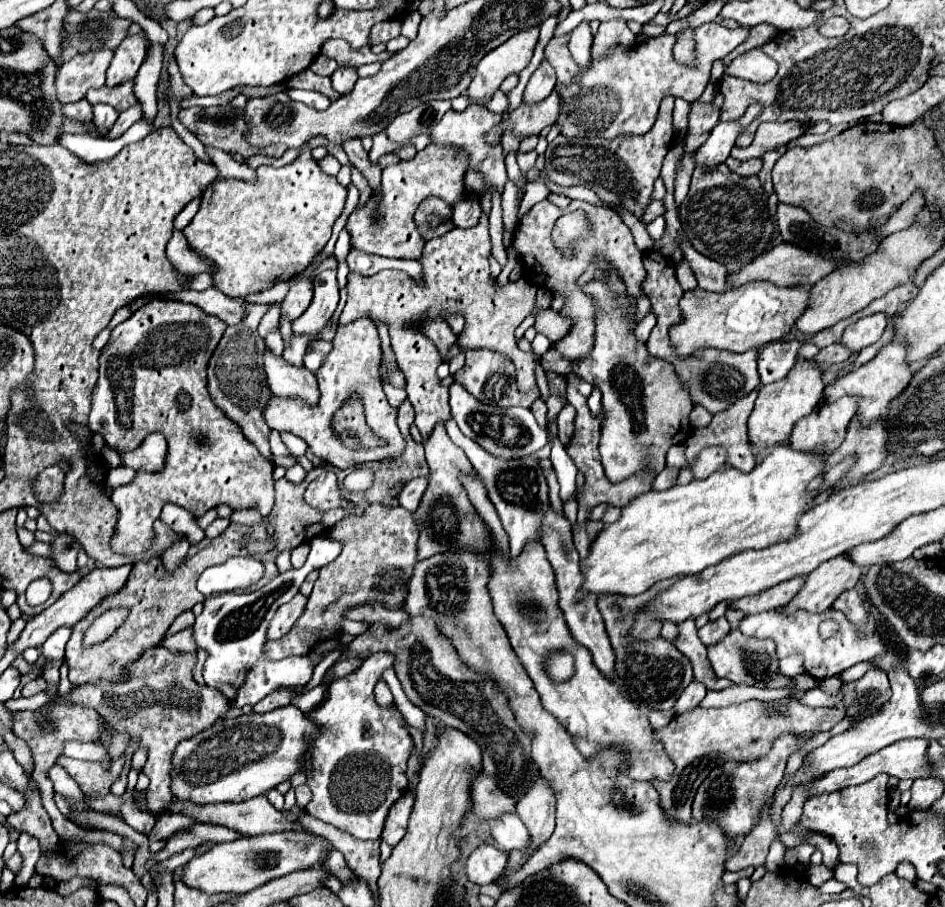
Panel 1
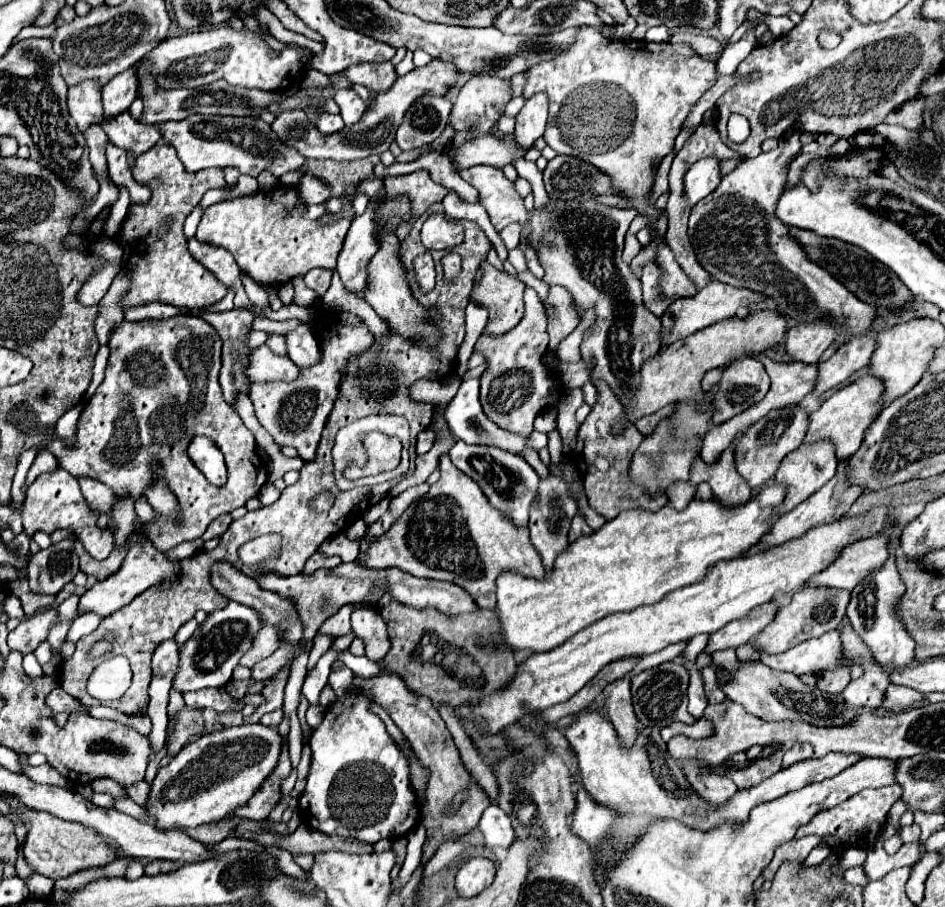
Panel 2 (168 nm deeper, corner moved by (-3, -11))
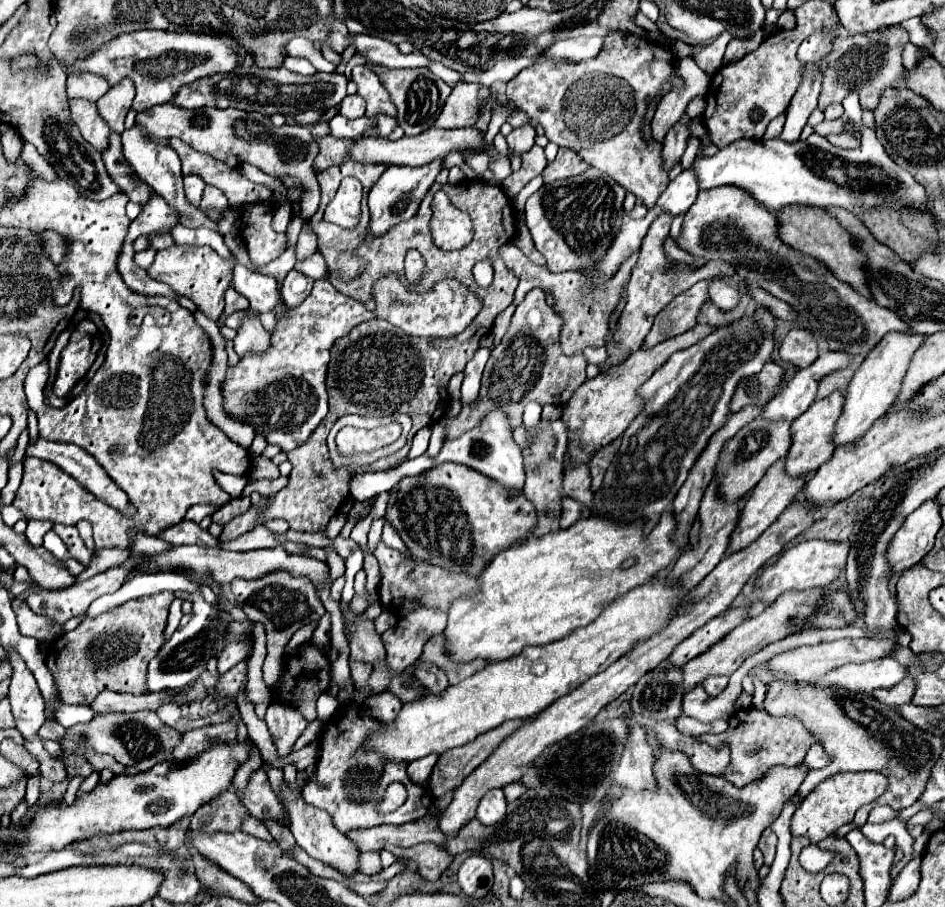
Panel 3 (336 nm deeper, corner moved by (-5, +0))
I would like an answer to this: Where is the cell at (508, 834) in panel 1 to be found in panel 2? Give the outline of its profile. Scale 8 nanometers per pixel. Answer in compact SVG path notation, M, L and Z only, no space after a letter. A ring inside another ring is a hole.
M490 804L484 810L482 820L478 822L478 830L484 834L486 848L508 848L514 842L510 818L498 804Z

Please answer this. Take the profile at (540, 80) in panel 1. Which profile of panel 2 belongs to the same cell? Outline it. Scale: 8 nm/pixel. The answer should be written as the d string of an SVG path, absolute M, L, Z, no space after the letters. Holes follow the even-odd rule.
M534 94L534 98L526 100L524 108L516 116L516 130L514 130L516 144L522 148L534 146L534 142L544 134L546 118L548 118L546 94Z

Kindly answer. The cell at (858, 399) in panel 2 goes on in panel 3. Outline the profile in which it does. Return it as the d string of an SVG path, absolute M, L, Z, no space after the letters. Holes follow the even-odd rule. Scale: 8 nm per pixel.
M834 391L830 397L814 401L812 407L808 407L806 413L802 413L792 423L792 447L786 457L786 471L788 475L804 475L810 471L816 471L820 465L826 463L826 459L832 457L834 449L830 439L832 431L836 431L836 419L840 417L840 411L844 409L844 393Z

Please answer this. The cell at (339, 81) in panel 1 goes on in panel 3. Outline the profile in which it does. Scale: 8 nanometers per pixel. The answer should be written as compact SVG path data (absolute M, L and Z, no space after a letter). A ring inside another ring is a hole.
M346 95L346 99L340 103L340 113L348 119L362 117L364 111L366 111L366 103L364 99L360 99L360 95Z

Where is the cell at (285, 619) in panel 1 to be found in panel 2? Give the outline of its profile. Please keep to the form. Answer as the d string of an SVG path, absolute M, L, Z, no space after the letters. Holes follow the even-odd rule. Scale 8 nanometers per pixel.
M264 626L258 630L258 634L252 640L250 650L240 658L240 666L248 666L252 668L256 662L268 658L276 648L280 648L280 634L276 626Z

